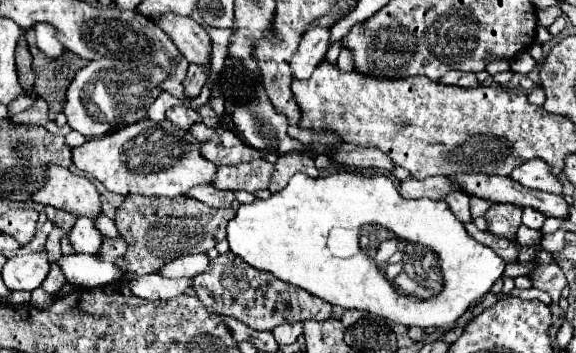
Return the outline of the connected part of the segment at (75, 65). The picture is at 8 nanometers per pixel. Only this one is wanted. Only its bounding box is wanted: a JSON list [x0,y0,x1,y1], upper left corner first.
[27,29,87,119]

